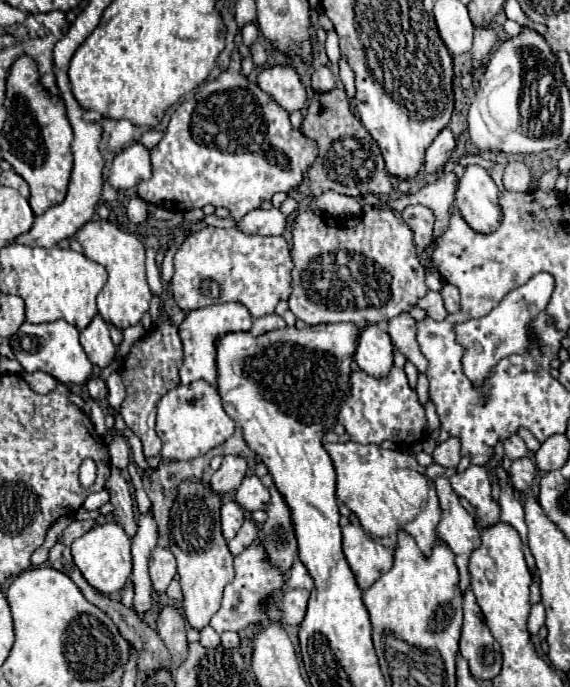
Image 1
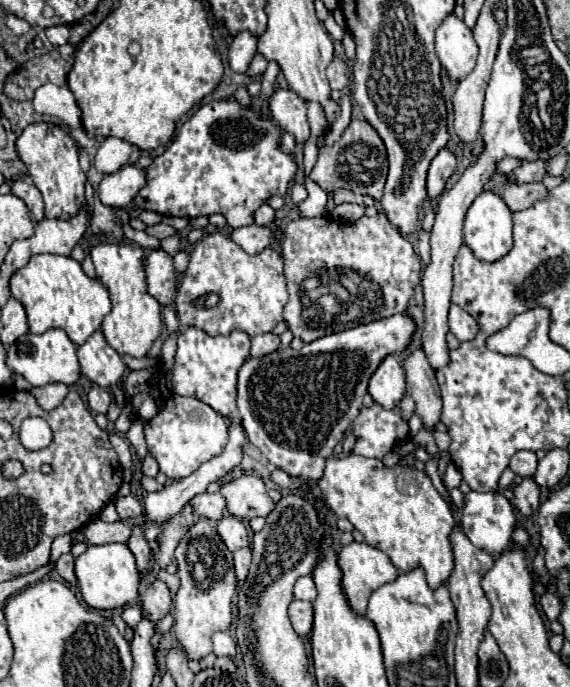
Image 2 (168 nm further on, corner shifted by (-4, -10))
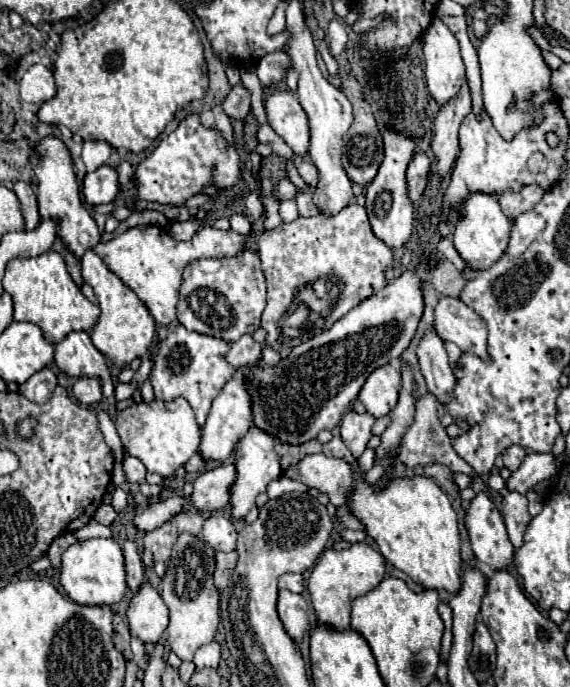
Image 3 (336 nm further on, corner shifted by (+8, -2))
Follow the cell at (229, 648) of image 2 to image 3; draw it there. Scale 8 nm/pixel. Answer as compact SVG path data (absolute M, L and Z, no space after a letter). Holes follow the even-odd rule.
M210 642L210 644L202 646L202 648L198 648L198 652L196 652L192 662L196 664L196 670L198 668L214 668L216 670L218 662L220 662L220 644Z

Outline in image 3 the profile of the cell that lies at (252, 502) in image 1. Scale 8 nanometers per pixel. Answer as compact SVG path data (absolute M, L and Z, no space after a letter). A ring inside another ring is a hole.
M222 464L212 470L202 472L194 482L194 492L190 496L190 504L194 510L202 514L218 512L230 502L230 484L236 478L234 464Z

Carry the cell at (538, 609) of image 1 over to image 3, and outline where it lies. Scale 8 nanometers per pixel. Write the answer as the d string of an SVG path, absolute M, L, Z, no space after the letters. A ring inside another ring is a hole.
M508 492L502 500L502 518L510 536L510 542L514 544L514 548L522 546L522 538L524 532L528 528L528 522L532 520L532 516L528 514L528 500L526 496L518 494L518 492Z

